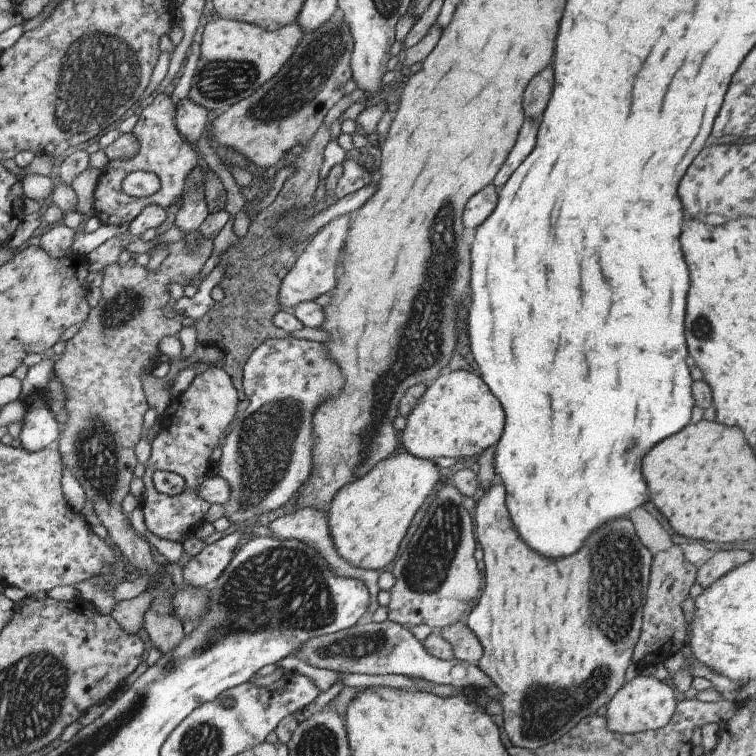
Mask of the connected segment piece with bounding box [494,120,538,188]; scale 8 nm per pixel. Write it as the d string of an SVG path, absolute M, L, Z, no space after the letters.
M530 120L524 122L516 146L512 148L510 156L506 158L506 162L502 164L500 172L498 172L496 178L494 178L494 186L496 186L496 188L502 188L502 186L508 182L508 178L516 172L516 168L526 160L526 156L534 150L534 144L536 144L536 128L538 128L538 124L534 124L534 122L530 122Z

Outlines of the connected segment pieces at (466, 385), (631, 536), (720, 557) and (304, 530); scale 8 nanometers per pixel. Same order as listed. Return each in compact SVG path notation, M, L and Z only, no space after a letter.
M463 369L451 371L436 378L428 388L417 398L417 403L407 414L406 426L399 432L399 442L413 457L434 461L440 456L450 458L466 458L466 456L480 455L488 446L494 446L504 428L504 410L498 398L488 390L484 380L478 374L466 372Z
M500 482L492 484L488 490L480 492L476 497L476 506L472 515L475 524L475 536L478 546L483 550L485 564L484 590L480 591L480 596L474 603L473 609L466 616L467 625L483 646L483 655L476 665L486 676L490 677L490 680L498 686L498 690L502 692L503 727L506 734L510 736L510 742L514 746L522 746L523 749L535 750L539 744L552 743L553 740L558 740L559 736L566 735L583 718L596 715L598 708L606 706L622 688L626 669L632 663L634 647L641 633L643 606L649 587L653 555L642 544L634 524L628 518L622 518L622 520L612 520L608 524L602 524L602 528L598 528L598 532L592 532L590 540L586 540L586 544L574 556L568 556L566 560L542 560L540 556L534 556L534 552L530 552L530 548L526 548L522 538L514 530L514 524L510 520L508 508L506 508L506 492L504 492Z
M748 550L719 551L697 570L696 582L700 583L705 589L715 580L724 576L730 569L748 562L752 556L754 554L750 554Z
M307 506L294 509L293 511L282 512L270 518L266 524L276 536L285 538L285 540L294 539L302 544L306 544L307 547L313 548L315 552L321 556L322 562L328 564L330 570L337 577L364 581L364 585L370 593L370 606L368 606L368 610L366 610L363 620L372 618L373 612L379 607L377 595L380 591L378 578L381 573L377 572L377 570L364 570L364 568L355 567L353 564L350 564L348 560L344 560L344 558L336 552L333 540L329 533L327 512L324 509Z

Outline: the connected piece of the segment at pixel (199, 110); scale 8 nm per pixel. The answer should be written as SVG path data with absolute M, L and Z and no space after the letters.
M189 96L182 99L176 106L175 127L182 140L185 140L191 146L201 138L200 135L206 128L208 110L197 105Z

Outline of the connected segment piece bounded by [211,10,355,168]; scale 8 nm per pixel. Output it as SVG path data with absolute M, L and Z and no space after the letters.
M336 10L336 14L316 30L302 35L292 58L276 76L257 88L252 96L234 103L215 118L211 129L213 139L226 146L233 146L258 167L274 167L296 144L309 142L321 127L328 110L344 96L344 85L353 76L351 58L354 43L350 25L342 18L342 10Z

